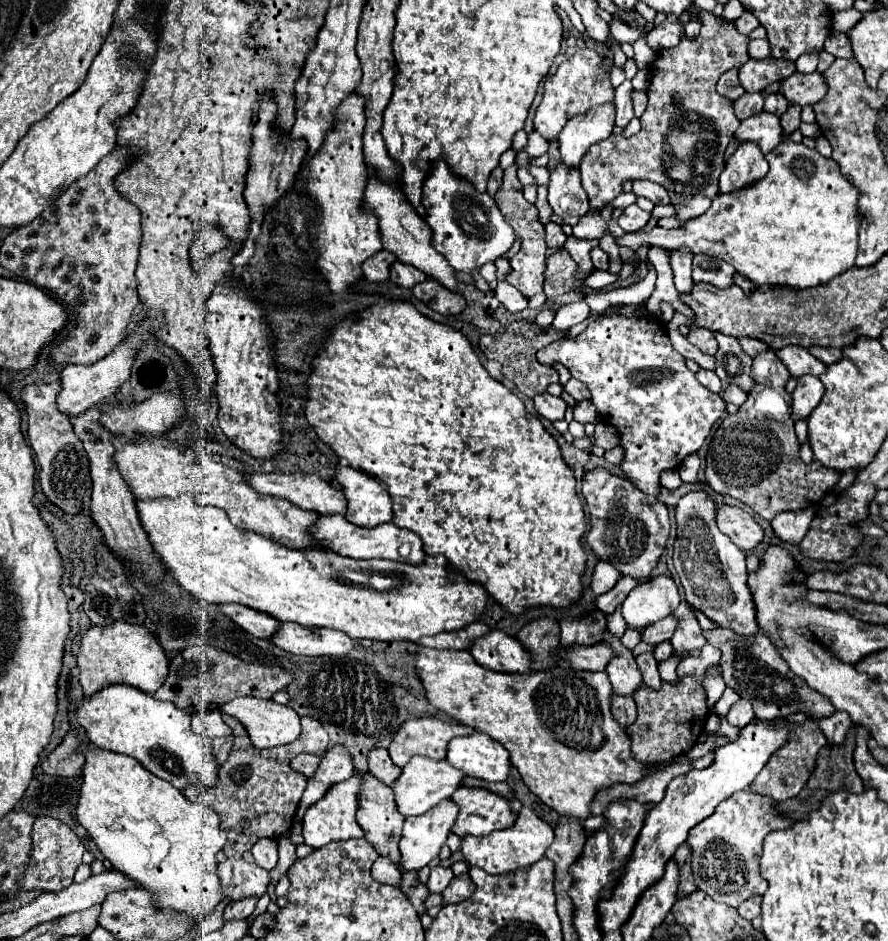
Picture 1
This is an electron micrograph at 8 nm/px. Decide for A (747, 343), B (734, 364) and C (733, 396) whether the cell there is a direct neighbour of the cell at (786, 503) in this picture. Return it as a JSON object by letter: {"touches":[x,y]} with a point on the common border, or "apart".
{"A":{"touches":[761,352]},"B":{"touches":[751,375]},"C":{"touches":[745,400]}}

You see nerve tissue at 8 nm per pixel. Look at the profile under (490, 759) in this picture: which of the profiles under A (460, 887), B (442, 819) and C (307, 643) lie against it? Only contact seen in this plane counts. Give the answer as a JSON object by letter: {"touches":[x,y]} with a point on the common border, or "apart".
{"A":"apart","B":"apart","C":"apart"}

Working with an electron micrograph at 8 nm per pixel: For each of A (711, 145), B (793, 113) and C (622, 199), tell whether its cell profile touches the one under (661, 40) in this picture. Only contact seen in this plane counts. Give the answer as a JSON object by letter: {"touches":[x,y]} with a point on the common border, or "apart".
{"A":{"touches":[671,47]},"B":"apart","C":"apart"}

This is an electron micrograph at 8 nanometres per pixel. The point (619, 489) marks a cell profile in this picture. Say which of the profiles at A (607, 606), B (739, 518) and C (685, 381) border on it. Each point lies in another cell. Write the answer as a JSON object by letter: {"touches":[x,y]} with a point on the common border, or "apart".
{"A":{"touches":[630,578]},"B":"apart","C":{"touches":[637,486]}}

